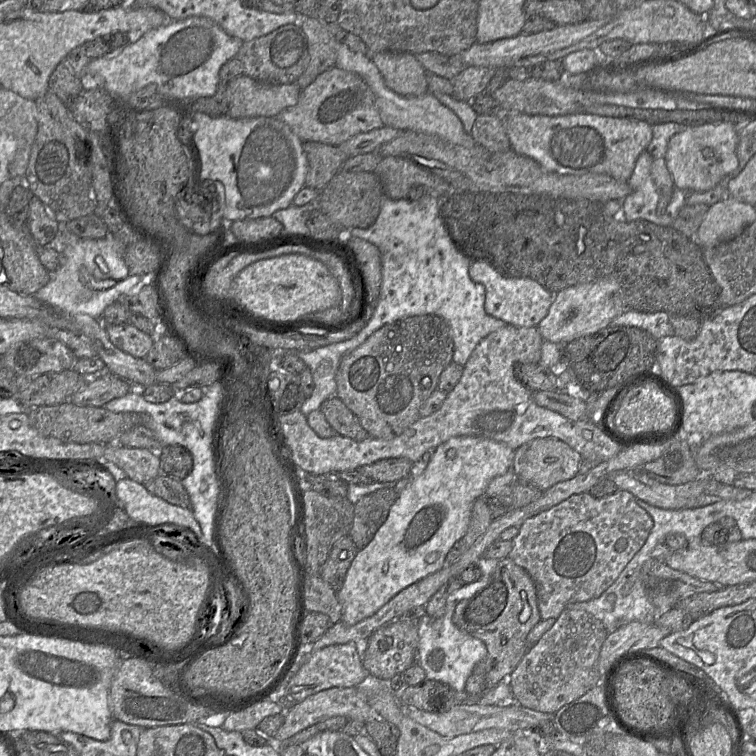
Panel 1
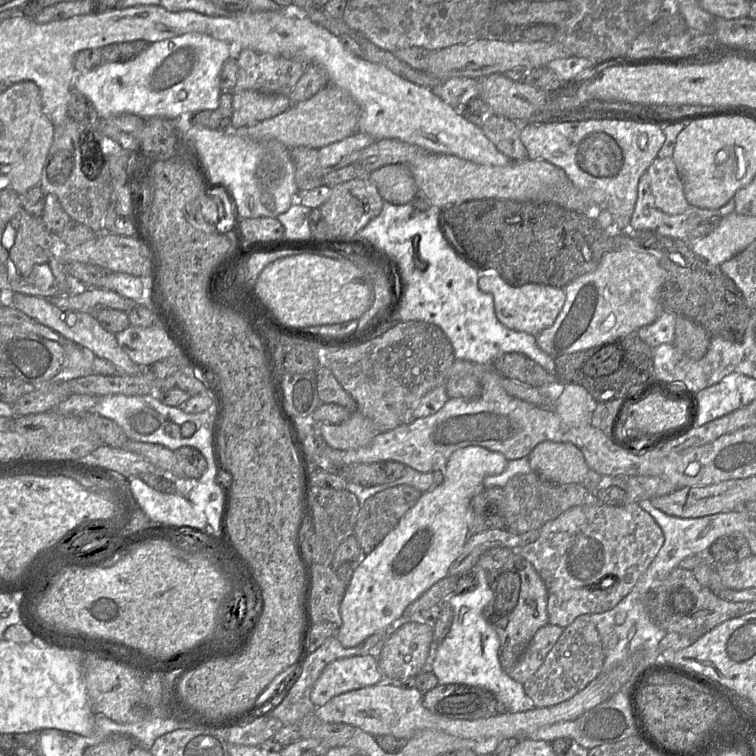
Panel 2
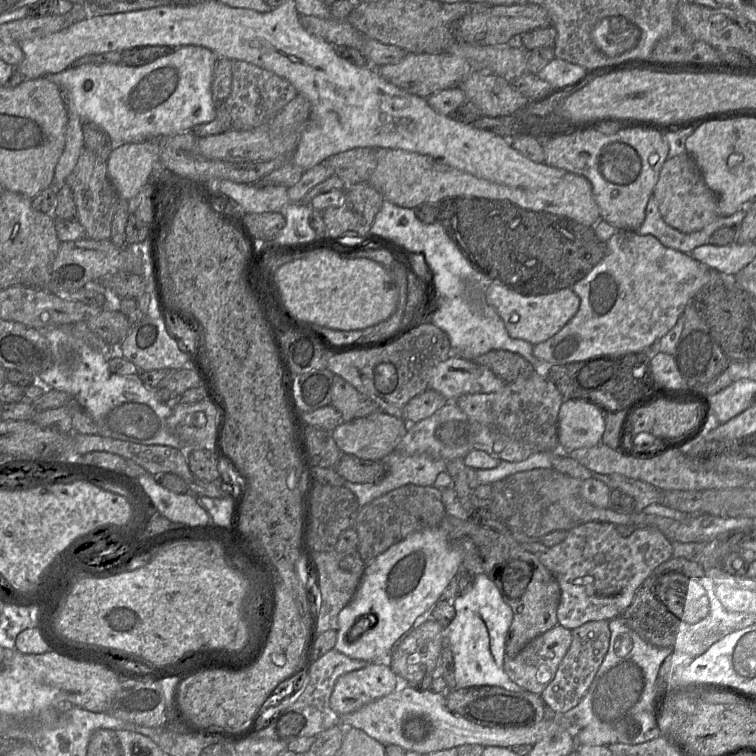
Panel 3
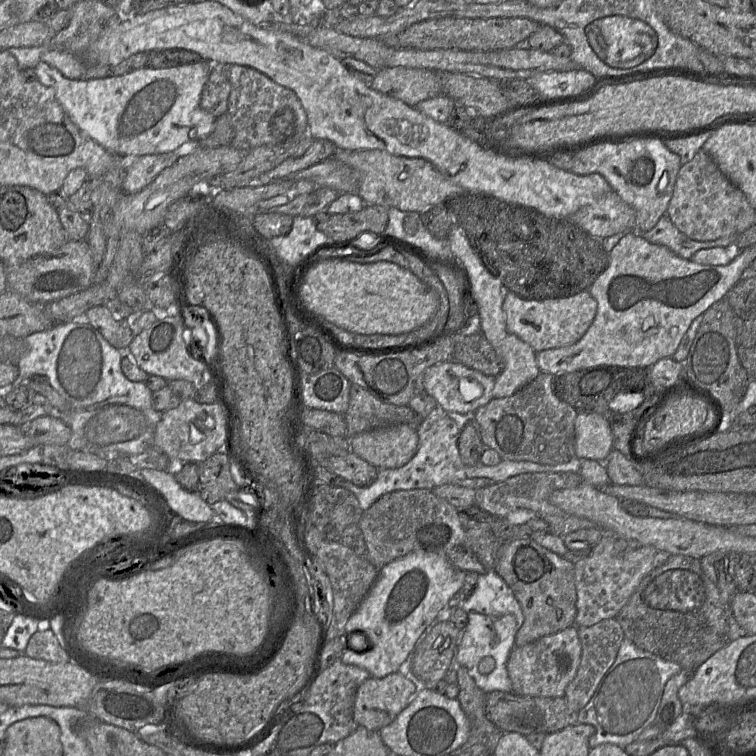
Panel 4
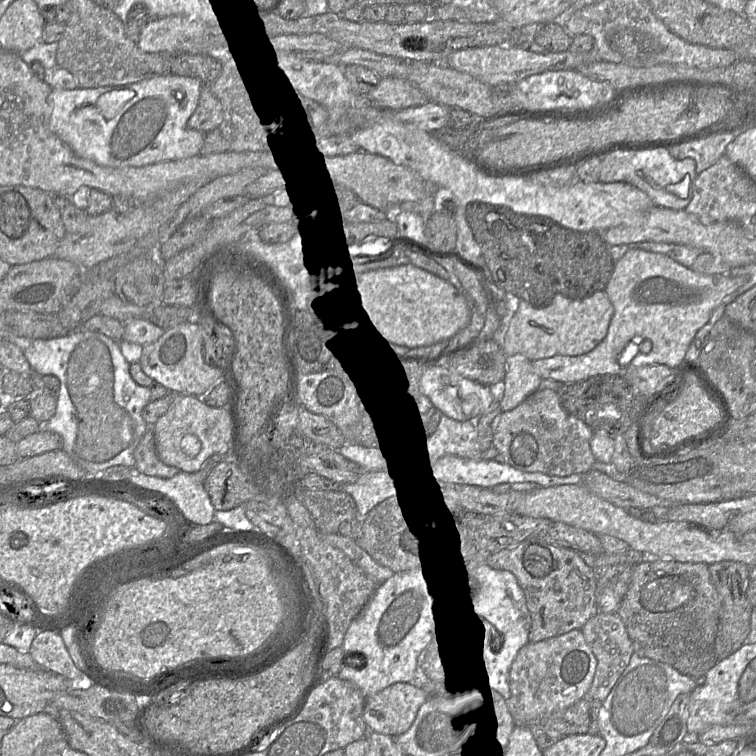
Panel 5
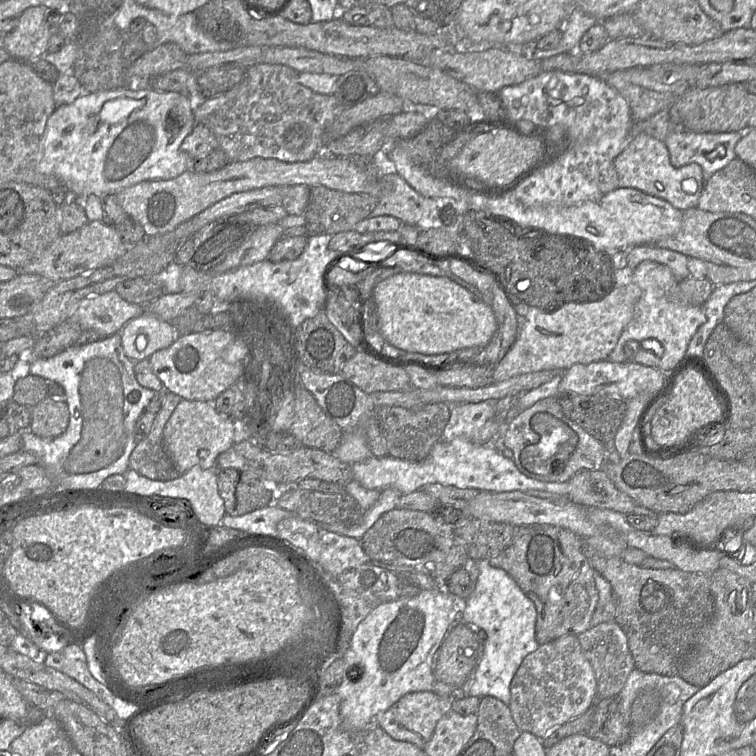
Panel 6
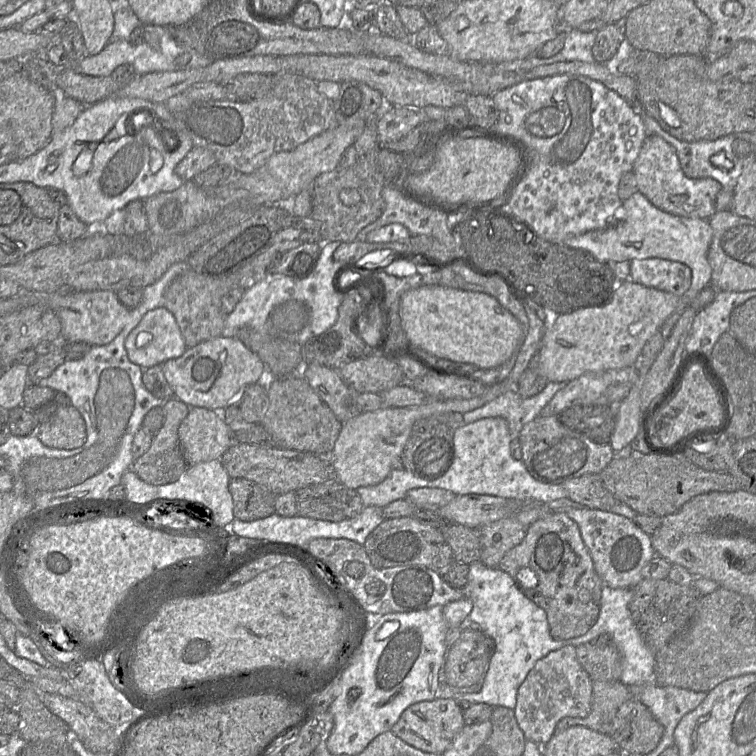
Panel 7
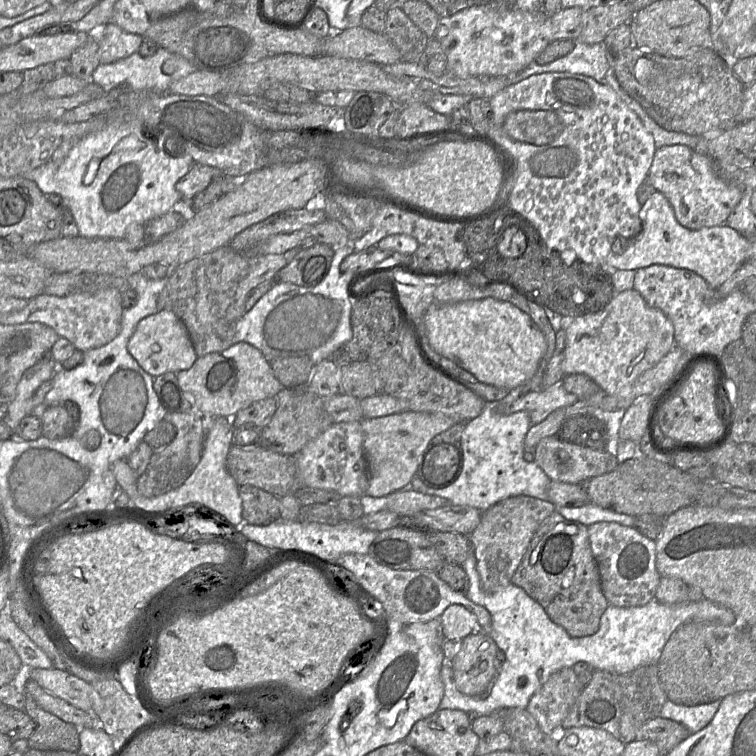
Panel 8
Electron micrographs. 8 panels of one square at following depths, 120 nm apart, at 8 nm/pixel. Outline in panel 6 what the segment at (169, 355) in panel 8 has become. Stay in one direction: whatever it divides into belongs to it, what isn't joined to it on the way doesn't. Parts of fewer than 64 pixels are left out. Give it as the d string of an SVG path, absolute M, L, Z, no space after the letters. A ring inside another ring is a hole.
M142 315L130 320L120 331L123 351L134 363L150 359L155 352L168 348L180 337L179 331L169 322L149 315Z

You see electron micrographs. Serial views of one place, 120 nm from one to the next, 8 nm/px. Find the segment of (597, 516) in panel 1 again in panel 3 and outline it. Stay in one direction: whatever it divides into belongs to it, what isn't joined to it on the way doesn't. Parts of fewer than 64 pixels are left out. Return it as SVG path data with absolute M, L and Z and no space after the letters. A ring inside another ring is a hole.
M588 522L568 530L562 542L538 554L538 558L555 576L561 589L561 600L557 609L558 624L573 630L590 621L618 617L631 604L644 580L672 555L672 542L656 529L635 529L629 536L623 537L611 523Z

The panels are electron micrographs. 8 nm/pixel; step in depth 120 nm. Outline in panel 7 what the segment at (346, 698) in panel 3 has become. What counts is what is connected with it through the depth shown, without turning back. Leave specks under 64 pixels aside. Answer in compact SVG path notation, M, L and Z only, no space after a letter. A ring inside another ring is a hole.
M453 699L421 701L407 707L391 732L407 744L427 753L443 754L464 727L463 710Z

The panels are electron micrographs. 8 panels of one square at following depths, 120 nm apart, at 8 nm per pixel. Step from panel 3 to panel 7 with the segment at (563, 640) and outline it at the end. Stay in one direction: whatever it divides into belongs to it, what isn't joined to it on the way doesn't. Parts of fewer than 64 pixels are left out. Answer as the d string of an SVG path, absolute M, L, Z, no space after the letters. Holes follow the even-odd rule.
M566 645L538 660L519 687L514 714L527 740L547 744L561 719L589 714L593 681L579 663L576 648Z

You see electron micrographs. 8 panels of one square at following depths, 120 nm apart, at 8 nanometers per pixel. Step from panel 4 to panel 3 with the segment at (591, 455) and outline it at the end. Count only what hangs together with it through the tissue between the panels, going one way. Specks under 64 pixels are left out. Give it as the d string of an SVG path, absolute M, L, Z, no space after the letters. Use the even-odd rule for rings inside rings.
M565 399L558 415L558 440L561 451L592 447L602 442L605 414L594 403Z

